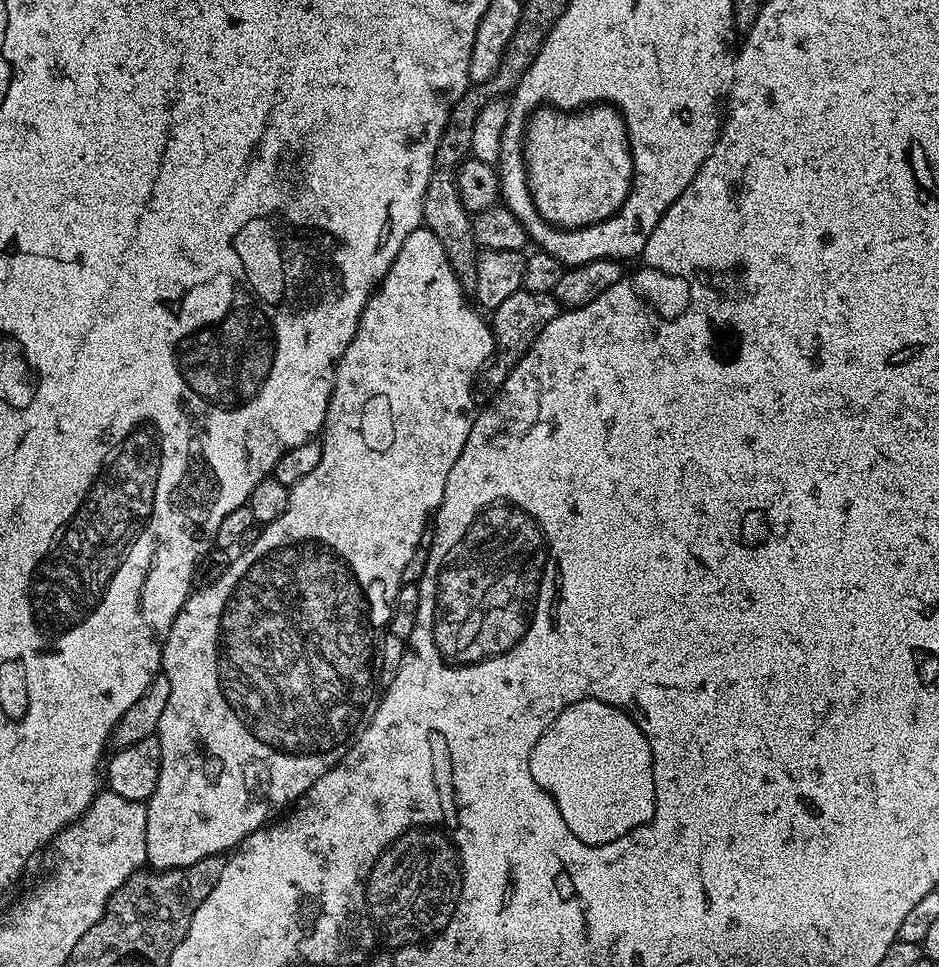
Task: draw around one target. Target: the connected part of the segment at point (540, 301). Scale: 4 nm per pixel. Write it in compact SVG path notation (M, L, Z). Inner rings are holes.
M521 290L510 294L510 298L506 298L506 302L502 302L502 306L494 309L490 316L490 327L492 337L496 339L496 347L491 360L488 361L482 372L482 380L484 376L486 387L493 388L493 390L503 388L514 365L524 357L526 350L530 350L530 346L538 338L538 334L542 334L542 330L546 330L546 326L556 315L558 315L556 297L550 292L534 294Z

